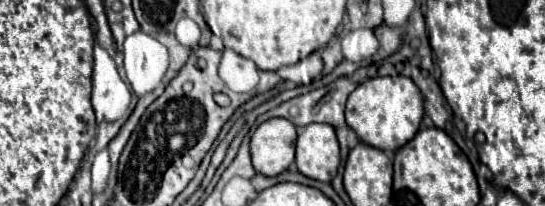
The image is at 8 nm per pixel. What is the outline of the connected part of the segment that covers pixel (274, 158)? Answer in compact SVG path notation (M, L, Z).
M272 117L258 125L250 139L252 165L262 175L278 175L294 161L296 127L288 119Z

